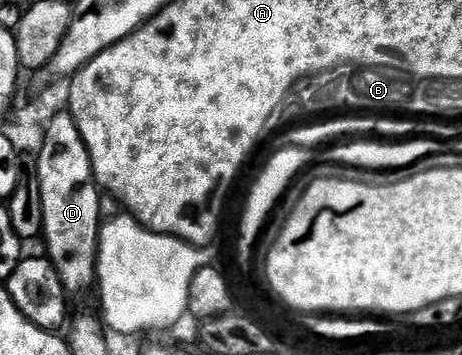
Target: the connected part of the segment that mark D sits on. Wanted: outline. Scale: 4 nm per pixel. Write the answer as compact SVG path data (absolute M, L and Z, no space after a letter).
M54 111L45 121L42 146L35 156L39 198L43 202L41 236L50 264L59 274L66 293L92 289L97 274L97 238L101 234L102 193L93 178L87 146L68 111Z

